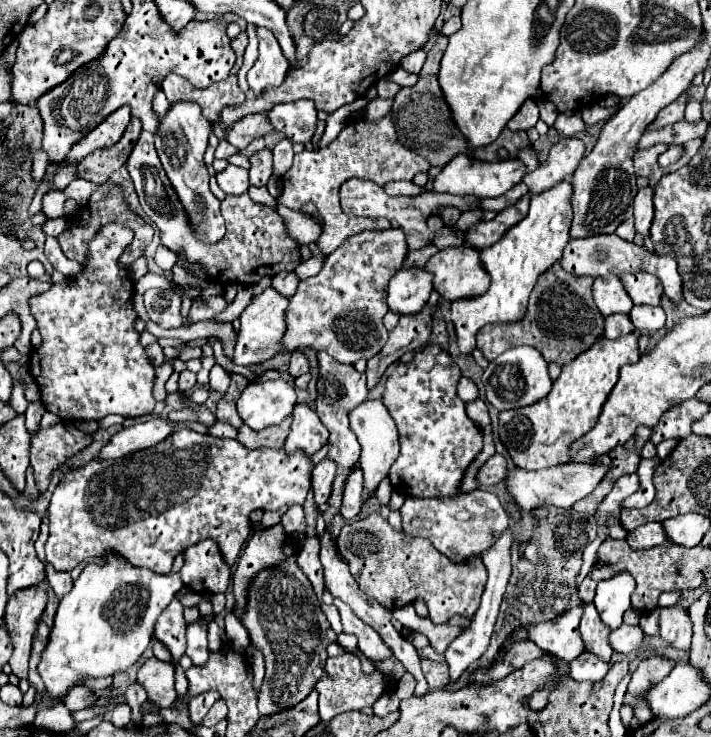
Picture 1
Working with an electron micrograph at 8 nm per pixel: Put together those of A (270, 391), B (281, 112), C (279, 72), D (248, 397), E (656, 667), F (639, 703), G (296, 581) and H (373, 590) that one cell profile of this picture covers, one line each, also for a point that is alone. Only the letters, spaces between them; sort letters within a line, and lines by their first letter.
A D
B
C
E F
G
H

